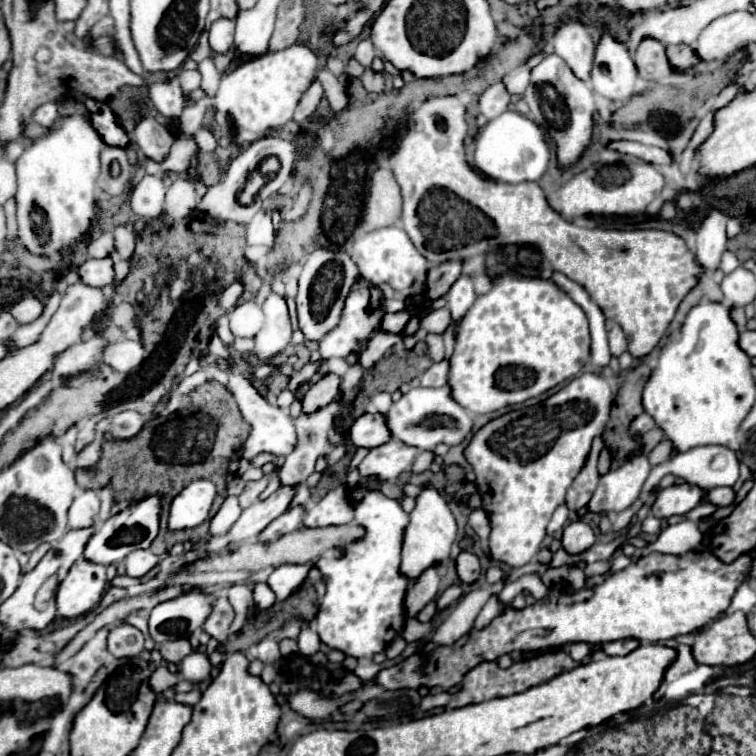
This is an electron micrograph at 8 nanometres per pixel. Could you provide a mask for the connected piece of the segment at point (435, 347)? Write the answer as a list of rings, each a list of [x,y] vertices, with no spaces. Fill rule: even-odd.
[[[427,333],[427,337],[423,339],[425,345],[427,345],[427,353],[433,361],[441,361],[445,357],[445,351],[443,351],[443,337],[441,335],[435,335],[435,333]]]

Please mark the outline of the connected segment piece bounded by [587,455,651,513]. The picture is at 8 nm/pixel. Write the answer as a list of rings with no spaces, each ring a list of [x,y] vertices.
[[[647,455],[633,457],[625,461],[619,469],[609,471],[599,479],[599,487],[595,489],[587,505],[589,511],[607,513],[627,509],[637,499],[649,471],[651,465],[647,461]]]

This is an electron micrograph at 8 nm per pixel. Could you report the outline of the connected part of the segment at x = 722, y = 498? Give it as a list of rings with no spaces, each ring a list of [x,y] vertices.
[[[715,487],[709,491],[709,501],[719,507],[729,505],[733,501],[733,497],[735,497],[735,491],[731,487]]]

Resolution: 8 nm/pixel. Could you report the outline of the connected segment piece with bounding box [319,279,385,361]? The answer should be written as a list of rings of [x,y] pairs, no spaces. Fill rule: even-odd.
[[[365,279],[355,281],[355,285],[351,287],[351,293],[347,295],[343,313],[341,313],[341,321],[335,329],[331,329],[331,333],[327,333],[323,337],[323,341],[319,341],[319,353],[323,361],[329,361],[333,357],[347,357],[349,353],[361,353],[361,349],[369,343],[369,339],[381,329],[381,321],[385,315],[385,307],[383,307],[383,293],[367,283]],[[373,295],[377,297],[377,301],[373,301]]]

